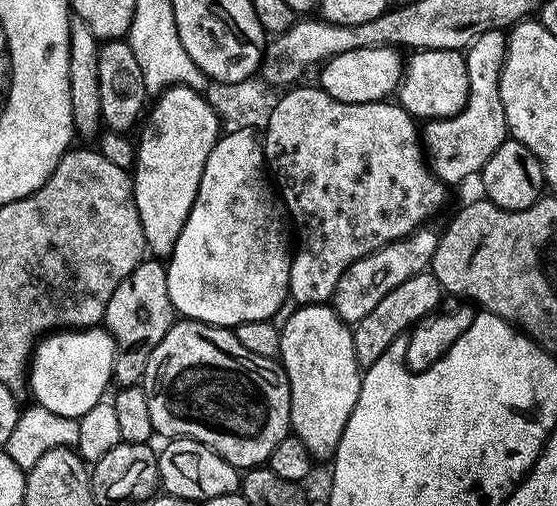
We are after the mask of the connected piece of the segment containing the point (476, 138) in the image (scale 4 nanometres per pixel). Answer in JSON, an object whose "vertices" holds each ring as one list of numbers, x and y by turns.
{"vertices":[[504,28,499,30,487,30,487,34,479,34,475,42,470,44,464,53,467,62,467,78,469,79,469,97,467,106,459,110,459,114,428,121,423,128,423,147,427,157,427,163,433,170,433,175,438,176,447,186,461,184,464,180,476,177,487,166,491,154,503,146,503,142,509,136,507,126,507,114,503,110,503,98,499,92,499,82,503,74,503,66,507,58,507,46,509,34]]}

